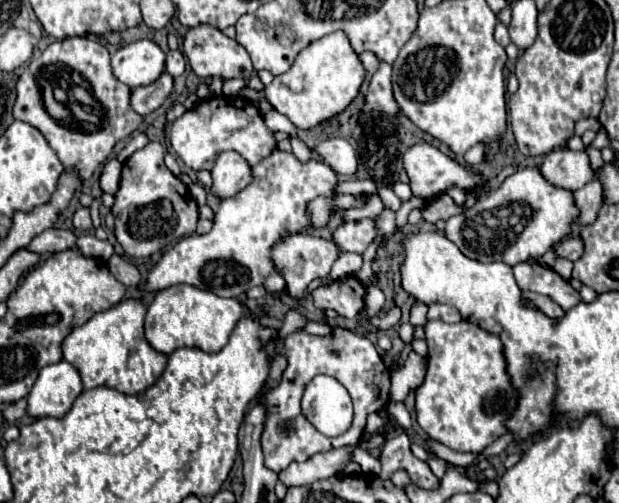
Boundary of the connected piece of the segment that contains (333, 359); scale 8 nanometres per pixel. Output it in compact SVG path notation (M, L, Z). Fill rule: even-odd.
M336 328L334 336L326 336L326 338L296 332L284 340L284 346L288 354L288 368L282 376L280 386L264 396L268 406L268 416L266 416L266 426L262 434L262 452L264 452L264 466L272 472L280 472L288 468L290 462L304 462L318 452L356 446L364 432L366 416L370 412L382 410L390 402L390 372L384 366L380 354L376 352L376 346L366 336L360 336L344 328ZM316 374L328 374L336 378L350 392L354 402L354 422L348 432L336 438L328 438L320 434L300 412L300 398L302 398L304 386Z

